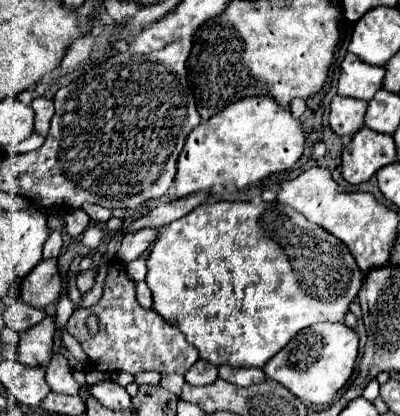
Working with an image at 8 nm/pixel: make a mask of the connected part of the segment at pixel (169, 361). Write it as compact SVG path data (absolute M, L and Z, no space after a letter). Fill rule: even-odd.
M111 261L107 265L107 277L103 283L103 297L97 305L89 309L75 309L69 317L67 331L81 343L89 361L99 371L157 371L159 375L169 373L185 373L197 359L197 349L185 341L185 335L163 321L159 313L153 309L143 309L135 299L135 281L127 275L125 265L119 261ZM95 315L99 319L97 335L89 335L87 317Z

